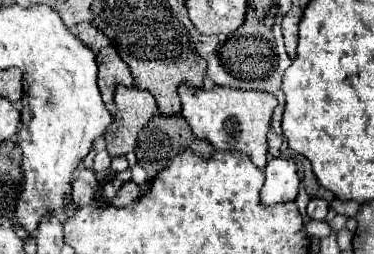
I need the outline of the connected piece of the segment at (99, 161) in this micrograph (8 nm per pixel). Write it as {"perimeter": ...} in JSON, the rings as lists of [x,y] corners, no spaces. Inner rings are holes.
{"perimeter":[[[99,137],[99,139],[95,141],[95,145],[97,145],[97,155],[95,155],[93,169],[95,169],[95,171],[107,171],[107,169],[109,169],[109,163],[111,163],[111,157],[109,157],[107,151],[105,151],[105,141],[103,141],[103,137]]]}

